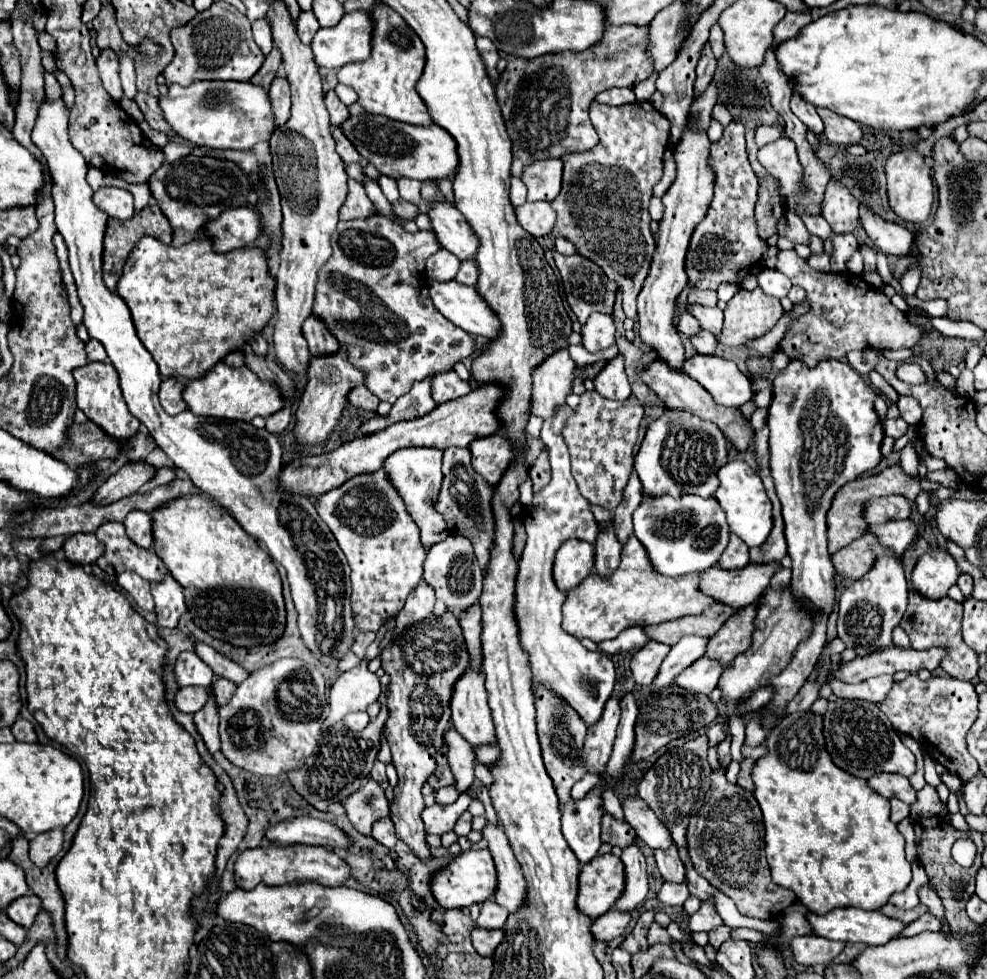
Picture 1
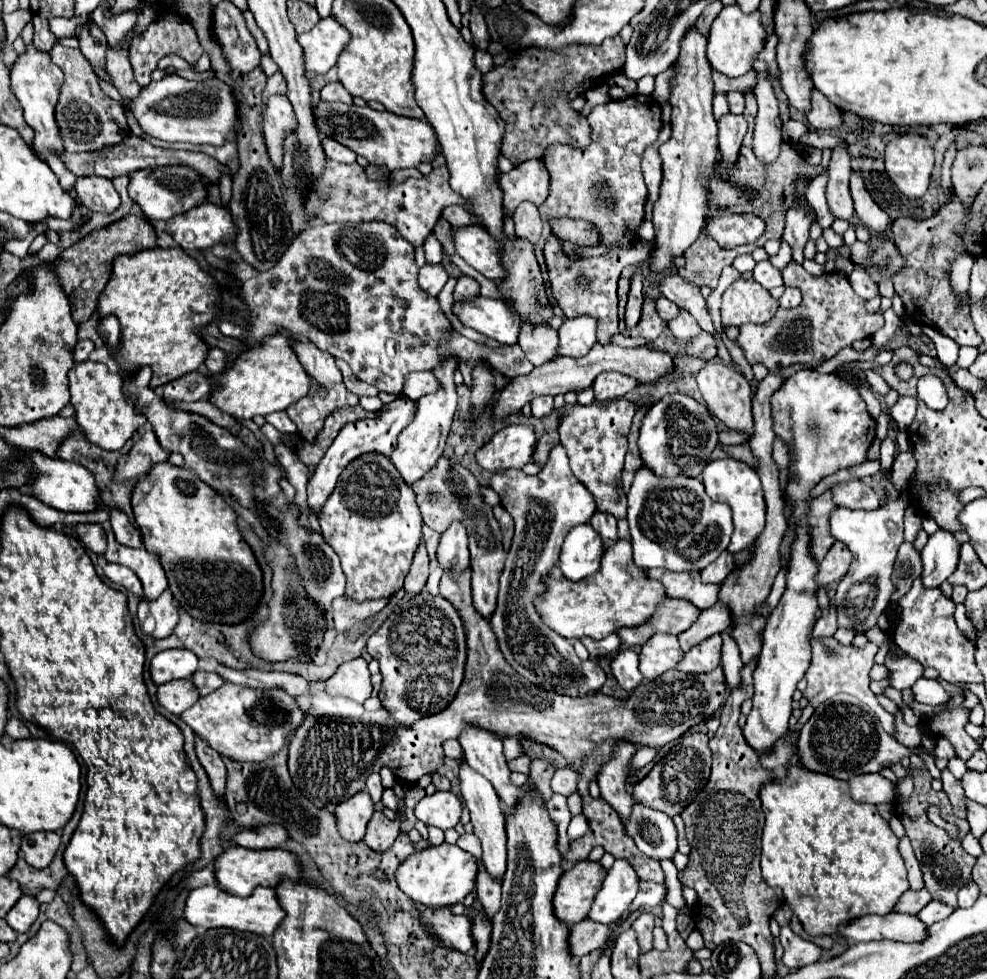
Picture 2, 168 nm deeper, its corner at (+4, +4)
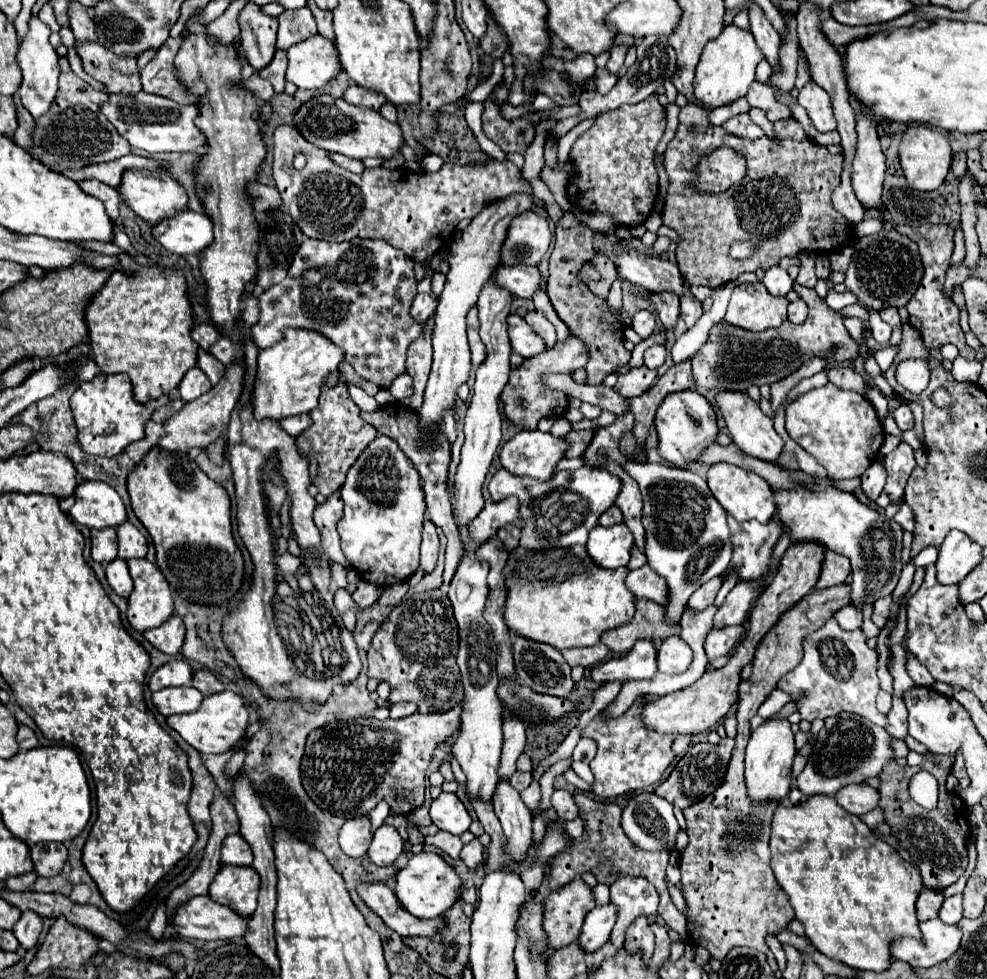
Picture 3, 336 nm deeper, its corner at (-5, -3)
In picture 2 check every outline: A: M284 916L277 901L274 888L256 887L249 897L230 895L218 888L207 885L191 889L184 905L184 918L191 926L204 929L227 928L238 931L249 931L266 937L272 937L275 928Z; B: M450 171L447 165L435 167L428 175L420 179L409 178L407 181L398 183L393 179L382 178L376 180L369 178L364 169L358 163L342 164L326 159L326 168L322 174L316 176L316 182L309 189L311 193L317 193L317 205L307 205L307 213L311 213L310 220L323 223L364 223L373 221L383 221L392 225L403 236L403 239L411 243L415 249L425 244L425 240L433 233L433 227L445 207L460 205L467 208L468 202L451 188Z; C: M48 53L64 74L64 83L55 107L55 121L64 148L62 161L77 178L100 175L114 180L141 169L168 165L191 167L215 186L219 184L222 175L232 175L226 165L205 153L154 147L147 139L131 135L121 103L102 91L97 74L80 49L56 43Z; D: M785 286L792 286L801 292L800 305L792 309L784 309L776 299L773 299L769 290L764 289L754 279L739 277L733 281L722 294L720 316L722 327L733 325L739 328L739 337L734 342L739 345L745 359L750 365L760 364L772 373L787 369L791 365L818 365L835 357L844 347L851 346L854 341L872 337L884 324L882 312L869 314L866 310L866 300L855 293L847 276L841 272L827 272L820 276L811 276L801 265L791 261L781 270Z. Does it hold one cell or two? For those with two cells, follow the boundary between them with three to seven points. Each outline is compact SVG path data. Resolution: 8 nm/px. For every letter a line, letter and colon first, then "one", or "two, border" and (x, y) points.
A: one
B: one
C: two, border (129, 134), (116, 144), (96, 150), (63, 150)
D: two, border (780, 306), (767, 322), (749, 322), (738, 327)

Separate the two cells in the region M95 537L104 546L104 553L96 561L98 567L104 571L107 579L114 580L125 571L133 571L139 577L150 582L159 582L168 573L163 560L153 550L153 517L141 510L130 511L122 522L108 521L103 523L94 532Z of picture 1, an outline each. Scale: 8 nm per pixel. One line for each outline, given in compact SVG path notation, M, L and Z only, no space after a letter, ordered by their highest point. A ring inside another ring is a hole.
M141 510L130 511L122 521L127 536L139 547L153 549L153 517Z
M122 522L103 523L94 534L105 549L96 563L107 579L114 580L125 571L133 571L144 580L159 582L168 573L163 560L159 559L153 549L147 550L131 541Z

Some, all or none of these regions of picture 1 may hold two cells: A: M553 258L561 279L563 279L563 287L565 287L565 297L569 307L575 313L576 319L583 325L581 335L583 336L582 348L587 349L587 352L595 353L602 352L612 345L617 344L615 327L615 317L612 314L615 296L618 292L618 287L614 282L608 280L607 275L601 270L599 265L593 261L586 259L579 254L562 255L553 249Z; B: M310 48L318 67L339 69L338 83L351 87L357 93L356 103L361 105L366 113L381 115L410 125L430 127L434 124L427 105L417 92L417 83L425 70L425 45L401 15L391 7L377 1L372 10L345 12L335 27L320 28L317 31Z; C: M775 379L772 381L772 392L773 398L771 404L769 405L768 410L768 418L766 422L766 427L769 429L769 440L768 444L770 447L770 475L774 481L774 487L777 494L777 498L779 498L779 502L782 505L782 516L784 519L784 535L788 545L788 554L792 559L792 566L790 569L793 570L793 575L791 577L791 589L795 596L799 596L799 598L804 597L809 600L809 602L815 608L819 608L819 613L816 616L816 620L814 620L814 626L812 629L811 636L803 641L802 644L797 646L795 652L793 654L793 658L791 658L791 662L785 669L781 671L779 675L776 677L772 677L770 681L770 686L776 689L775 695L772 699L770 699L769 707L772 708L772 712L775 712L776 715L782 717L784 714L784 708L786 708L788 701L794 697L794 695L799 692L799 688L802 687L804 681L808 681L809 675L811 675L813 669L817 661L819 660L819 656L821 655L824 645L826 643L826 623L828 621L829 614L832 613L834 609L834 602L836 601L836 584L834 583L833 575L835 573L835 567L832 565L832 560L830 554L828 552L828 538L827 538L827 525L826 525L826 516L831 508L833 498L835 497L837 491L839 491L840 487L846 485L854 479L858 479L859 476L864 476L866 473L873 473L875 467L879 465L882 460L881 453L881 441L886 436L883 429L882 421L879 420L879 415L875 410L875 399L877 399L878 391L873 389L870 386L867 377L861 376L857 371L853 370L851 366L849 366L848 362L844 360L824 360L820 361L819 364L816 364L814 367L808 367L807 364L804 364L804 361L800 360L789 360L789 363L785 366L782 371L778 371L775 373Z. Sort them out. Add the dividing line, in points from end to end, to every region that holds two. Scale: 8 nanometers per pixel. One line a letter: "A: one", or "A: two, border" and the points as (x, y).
A: two, border (611, 314), (594, 311), (583, 324)
B: two, border (372, 10), (374, 28), (371, 34), (370, 54), (364, 60), (343, 64), (338, 68)
C: one

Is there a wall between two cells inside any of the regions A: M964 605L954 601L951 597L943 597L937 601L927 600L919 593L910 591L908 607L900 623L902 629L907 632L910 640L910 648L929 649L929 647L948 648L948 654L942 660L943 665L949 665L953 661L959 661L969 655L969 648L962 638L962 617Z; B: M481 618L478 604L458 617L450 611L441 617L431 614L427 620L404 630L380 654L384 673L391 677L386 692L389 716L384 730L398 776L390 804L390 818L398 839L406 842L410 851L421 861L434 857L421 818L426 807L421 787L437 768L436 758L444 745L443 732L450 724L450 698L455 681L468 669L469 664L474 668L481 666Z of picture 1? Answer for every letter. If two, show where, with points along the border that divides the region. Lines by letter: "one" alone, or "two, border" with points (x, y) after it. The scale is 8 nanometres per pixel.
A: one
B: two, border (458, 617), (457, 620), (470, 663)

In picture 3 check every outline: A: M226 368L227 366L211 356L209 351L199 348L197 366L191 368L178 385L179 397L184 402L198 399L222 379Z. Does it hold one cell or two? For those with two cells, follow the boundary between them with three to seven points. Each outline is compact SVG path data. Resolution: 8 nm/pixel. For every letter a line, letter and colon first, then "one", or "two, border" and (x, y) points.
A: two, border (197, 364), (205, 374), (213, 384)

